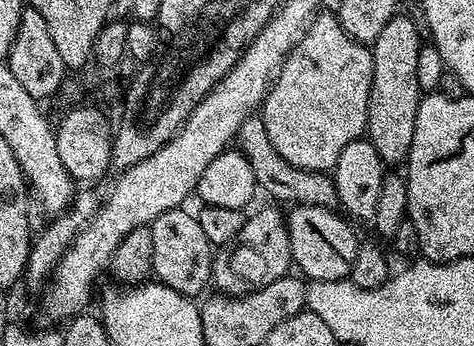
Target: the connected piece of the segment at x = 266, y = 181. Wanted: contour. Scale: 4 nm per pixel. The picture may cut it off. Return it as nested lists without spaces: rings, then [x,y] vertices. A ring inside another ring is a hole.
[[[250,116],[240,125],[236,146],[240,153],[250,160],[257,187],[263,193],[265,191],[272,196],[273,201],[290,202],[292,206],[308,205],[328,209],[335,209],[339,205],[336,185],[333,183],[331,175],[325,171],[304,170],[290,164],[272,144],[269,134],[266,132],[263,117]]]

